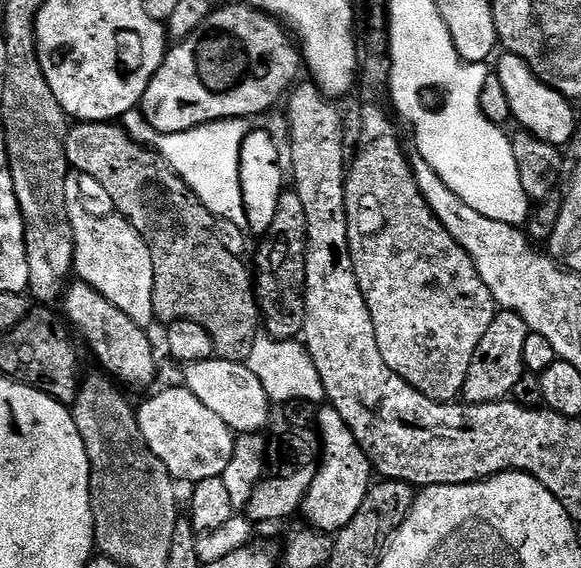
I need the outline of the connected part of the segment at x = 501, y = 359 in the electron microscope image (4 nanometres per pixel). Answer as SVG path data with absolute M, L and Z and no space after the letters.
M498 309L497 314L491 320L491 328L483 332L483 340L479 340L479 348L475 348L475 356L471 356L471 368L467 372L467 380L463 391L463 398L468 405L491 404L503 402L510 397L509 394L521 382L521 377L526 377L527 371L523 360L524 340L530 329L525 325L522 318L510 310Z

